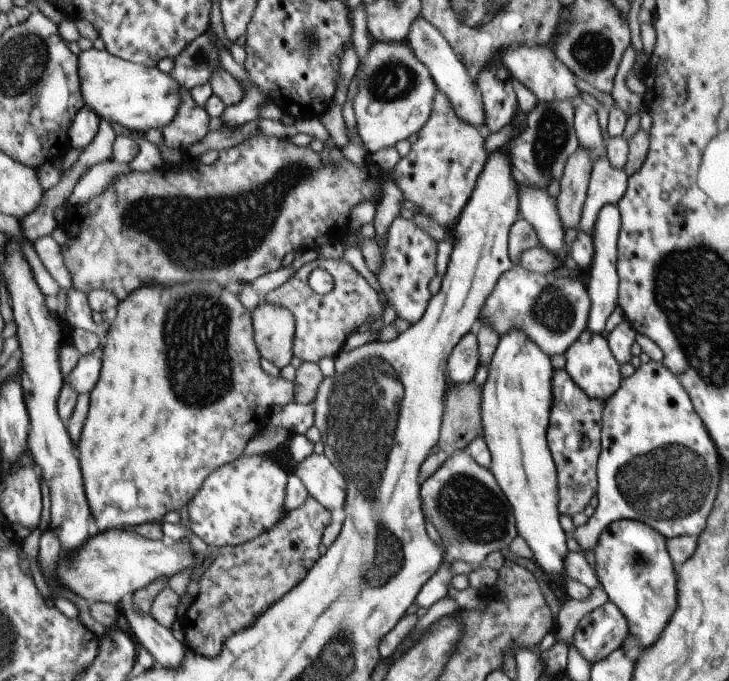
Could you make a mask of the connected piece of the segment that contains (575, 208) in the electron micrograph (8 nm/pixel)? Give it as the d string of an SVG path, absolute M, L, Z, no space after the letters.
M580 146L564 167L560 193L557 196L557 211L565 231L579 226L592 169L593 162L588 156L587 149Z

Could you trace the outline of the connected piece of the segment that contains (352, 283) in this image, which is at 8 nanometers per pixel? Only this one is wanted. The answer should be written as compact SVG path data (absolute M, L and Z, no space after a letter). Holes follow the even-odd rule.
M322 257L304 264L292 278L269 292L263 300L287 308L292 313L295 320L293 356L303 362L313 363L318 363L322 357L334 357L344 347L346 339L356 332L358 326L362 326L364 322L372 323L384 310L372 286L349 262ZM315 268L322 268L331 274L334 287L330 292L321 295L312 291L308 285L308 276Z

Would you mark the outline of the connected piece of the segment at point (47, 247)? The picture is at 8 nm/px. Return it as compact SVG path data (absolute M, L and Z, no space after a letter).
M52 235L41 236L33 242L42 264L46 267L46 270L50 272L50 276L56 280L60 288L68 290L73 286L70 273L64 264L61 255L61 246L52 237Z

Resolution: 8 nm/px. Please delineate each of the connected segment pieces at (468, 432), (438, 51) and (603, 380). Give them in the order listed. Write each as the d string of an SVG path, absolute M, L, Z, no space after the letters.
M473 380L448 387L438 446L450 456L482 436L482 397L483 387Z
M420 14L412 23L405 41L413 50L416 58L429 70L438 90L450 99L455 113L463 121L487 133L480 89L476 86L476 82L471 79L465 64L456 56L442 33Z
M586 329L582 336L572 343L565 352L565 371L571 379L593 399L609 399L622 382L619 362L612 354L606 334L593 334Z

